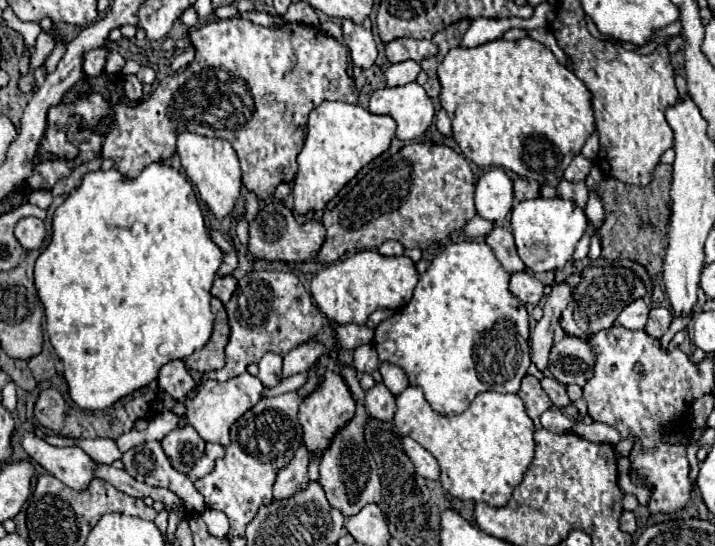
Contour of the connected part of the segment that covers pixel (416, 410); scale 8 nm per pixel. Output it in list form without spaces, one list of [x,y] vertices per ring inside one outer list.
[[[410,385],[402,395],[396,397],[396,405],[398,405],[398,411],[394,415],[394,425],[398,433],[412,437],[436,457],[440,465],[440,483],[446,493],[462,501],[474,501],[474,503],[484,501],[490,507],[504,507],[508,503],[514,487],[524,479],[524,473],[528,471],[534,459],[534,439],[532,439],[534,423],[526,415],[524,403],[520,401],[518,395],[480,393],[464,413],[454,417],[442,417],[432,411],[428,401],[424,399],[422,389]]]

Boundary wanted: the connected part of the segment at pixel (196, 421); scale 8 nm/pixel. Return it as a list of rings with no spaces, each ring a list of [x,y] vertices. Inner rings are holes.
[[[242,373],[238,377],[232,377],[224,383],[208,379],[196,393],[194,399],[190,399],[186,403],[186,419],[188,423],[198,431],[198,435],[206,441],[206,443],[220,443],[220,445],[228,445],[230,437],[228,437],[228,429],[232,427],[232,423],[236,419],[240,419],[252,405],[256,405],[256,401],[260,399],[262,393],[262,385],[258,381],[258,377],[252,377],[250,373]]]

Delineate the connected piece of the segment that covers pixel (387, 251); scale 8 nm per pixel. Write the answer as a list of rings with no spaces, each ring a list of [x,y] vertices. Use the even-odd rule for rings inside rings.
[[[384,241],[384,243],[378,247],[378,251],[380,251],[382,255],[392,257],[392,255],[402,255],[402,253],[404,253],[404,247],[402,247],[402,243],[398,243],[398,241]]]

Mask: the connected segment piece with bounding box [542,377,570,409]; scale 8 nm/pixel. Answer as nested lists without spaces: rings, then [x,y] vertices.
[[[544,377],[542,379],[542,387],[544,387],[544,391],[548,393],[548,397],[550,397],[550,401],[554,403],[554,407],[566,407],[566,405],[570,405],[570,399],[568,399],[568,395],[566,395],[566,387],[562,385],[562,383],[558,383],[556,379],[552,379],[552,377]]]

